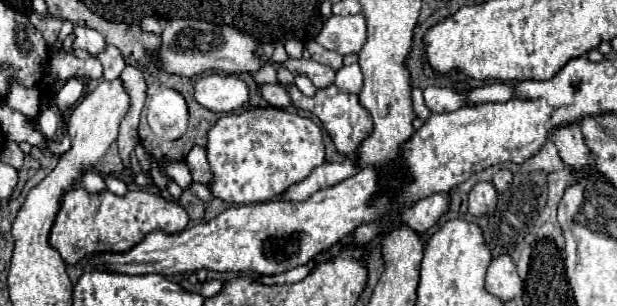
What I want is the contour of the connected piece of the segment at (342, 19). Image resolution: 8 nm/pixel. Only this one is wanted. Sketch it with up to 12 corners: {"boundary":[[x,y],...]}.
{"boundary":[[331,16],[315,38],[341,56],[359,54],[365,16]]}

